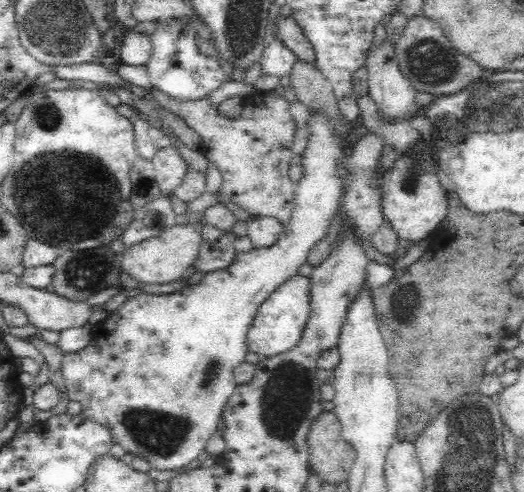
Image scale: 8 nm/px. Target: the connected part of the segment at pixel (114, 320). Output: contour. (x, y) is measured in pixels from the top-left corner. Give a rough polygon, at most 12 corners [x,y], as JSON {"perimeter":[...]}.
{"perimeter":[[308,119],[277,243],[141,293],[64,355],[152,469],[206,449],[259,306],[325,237],[343,139]]}

